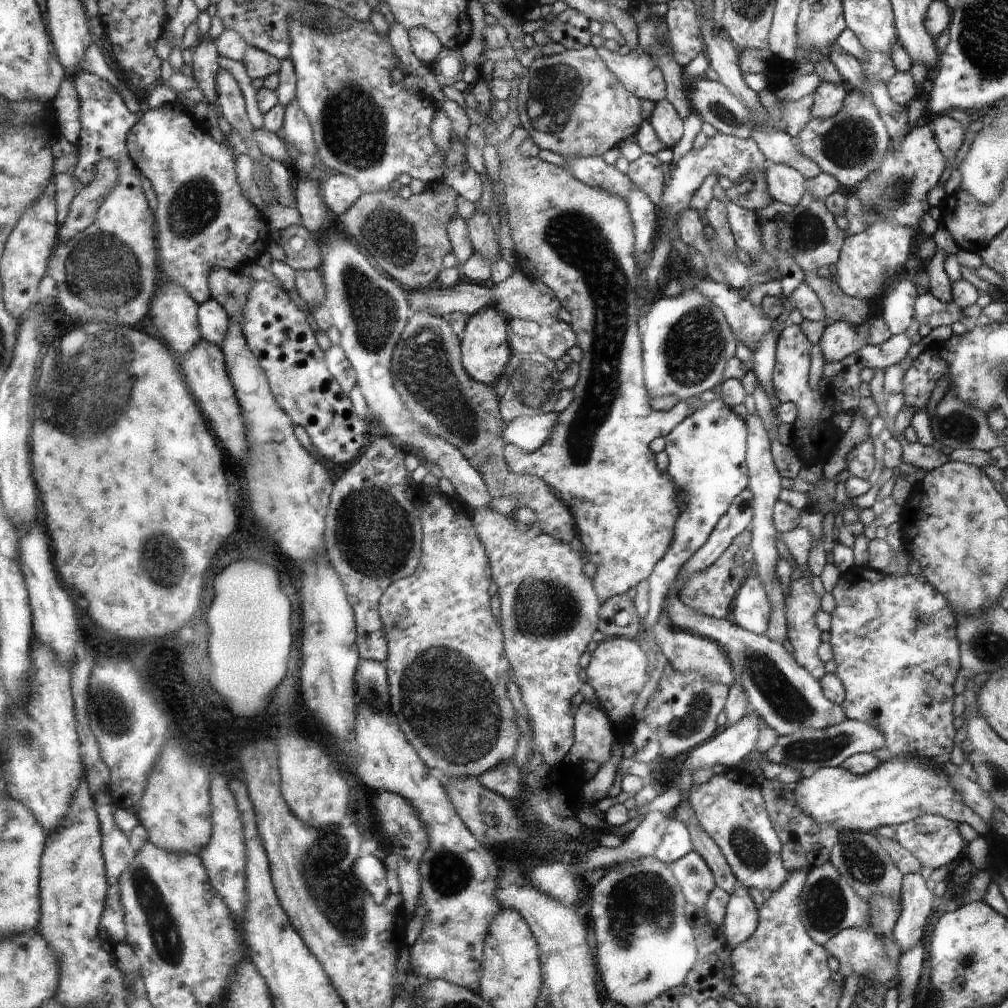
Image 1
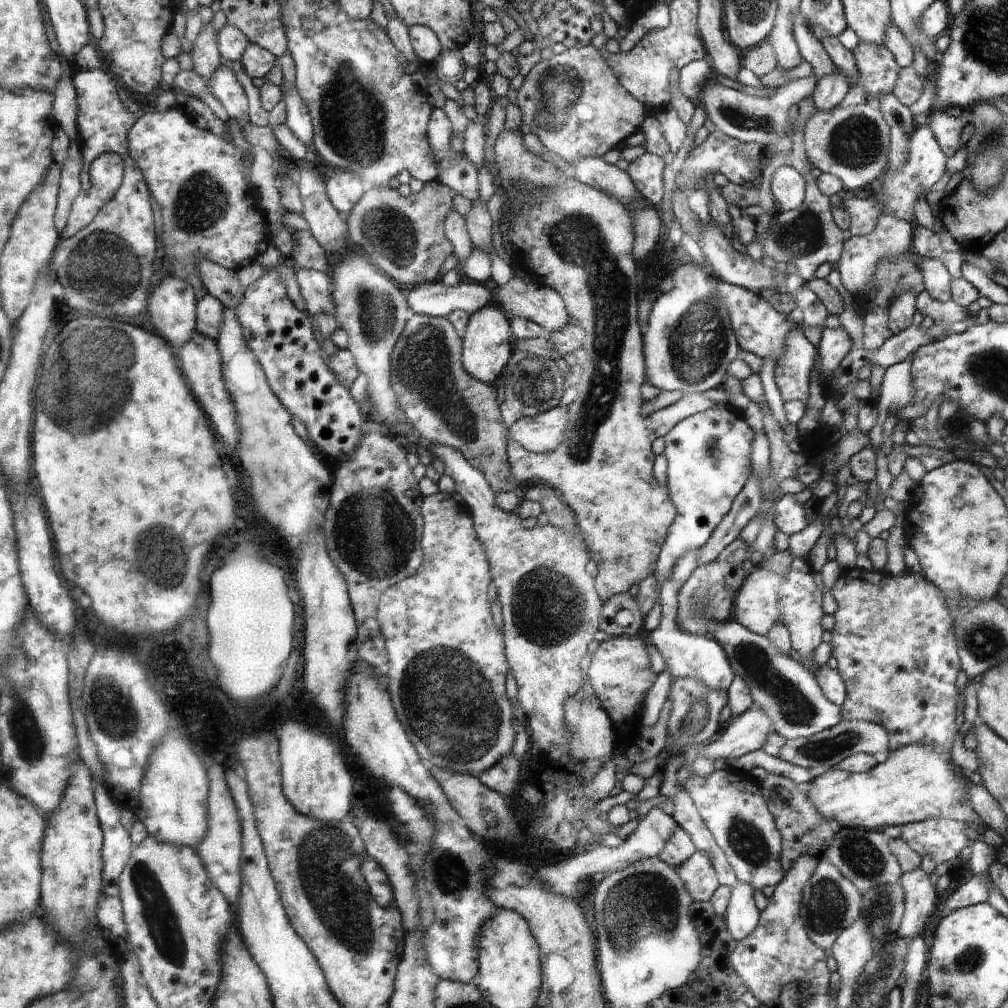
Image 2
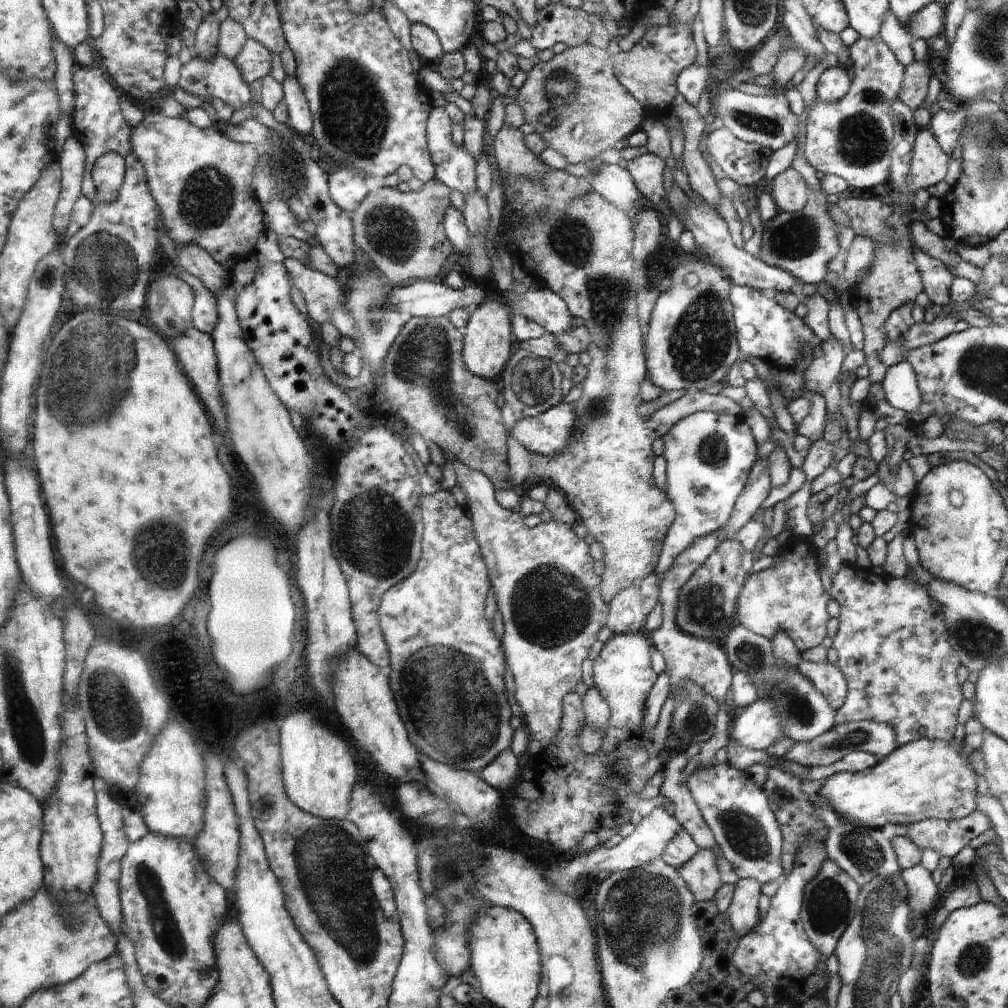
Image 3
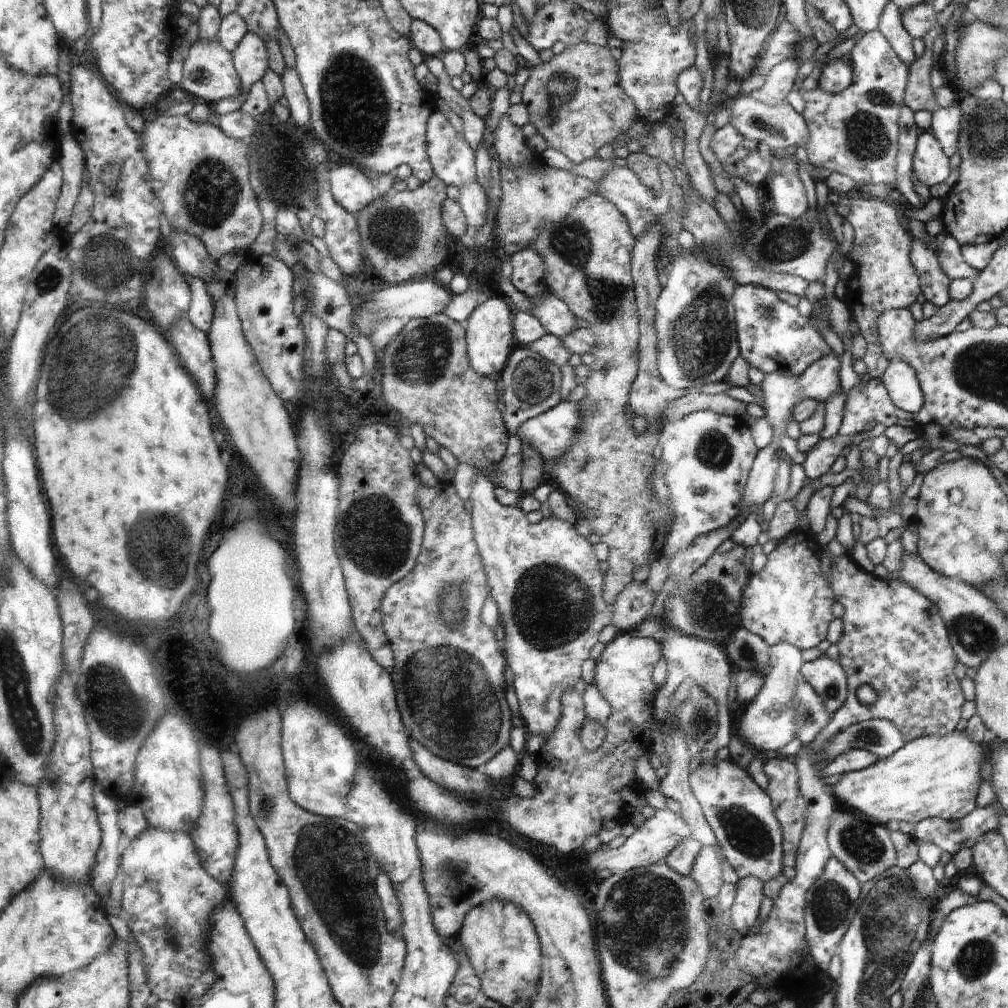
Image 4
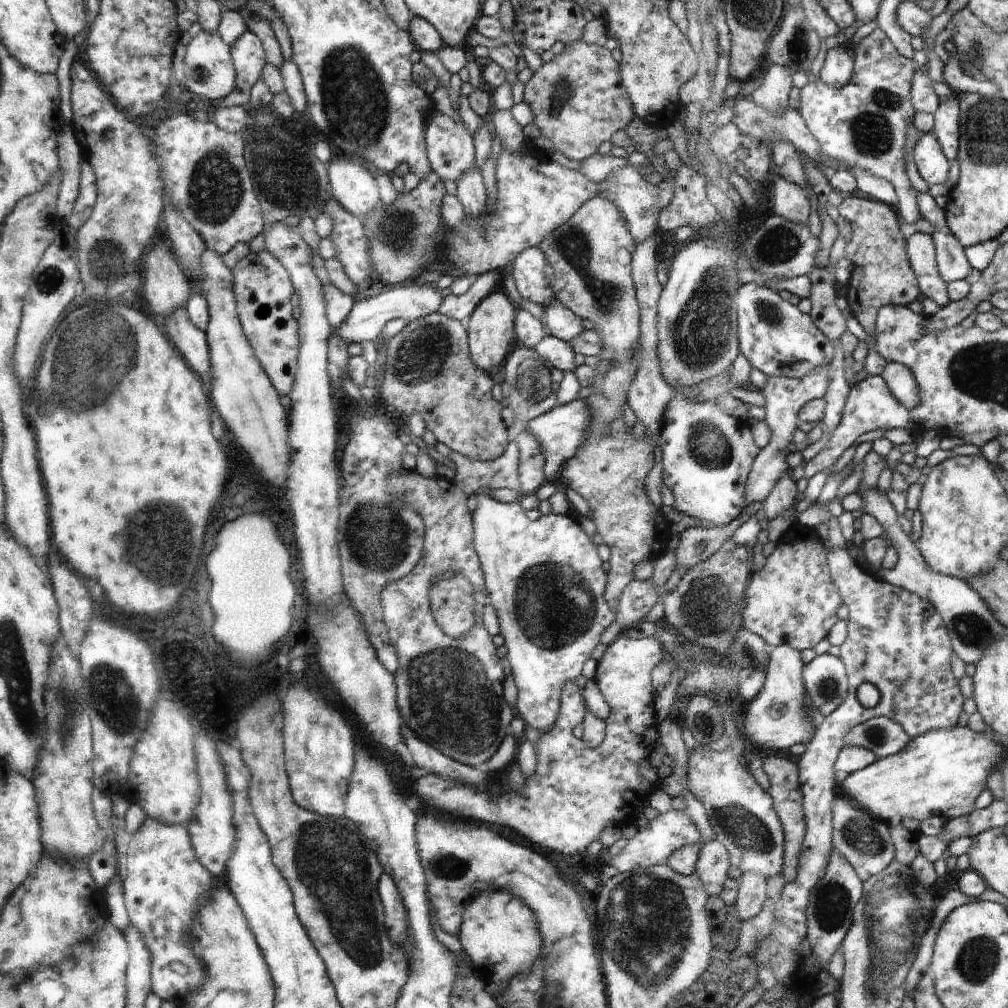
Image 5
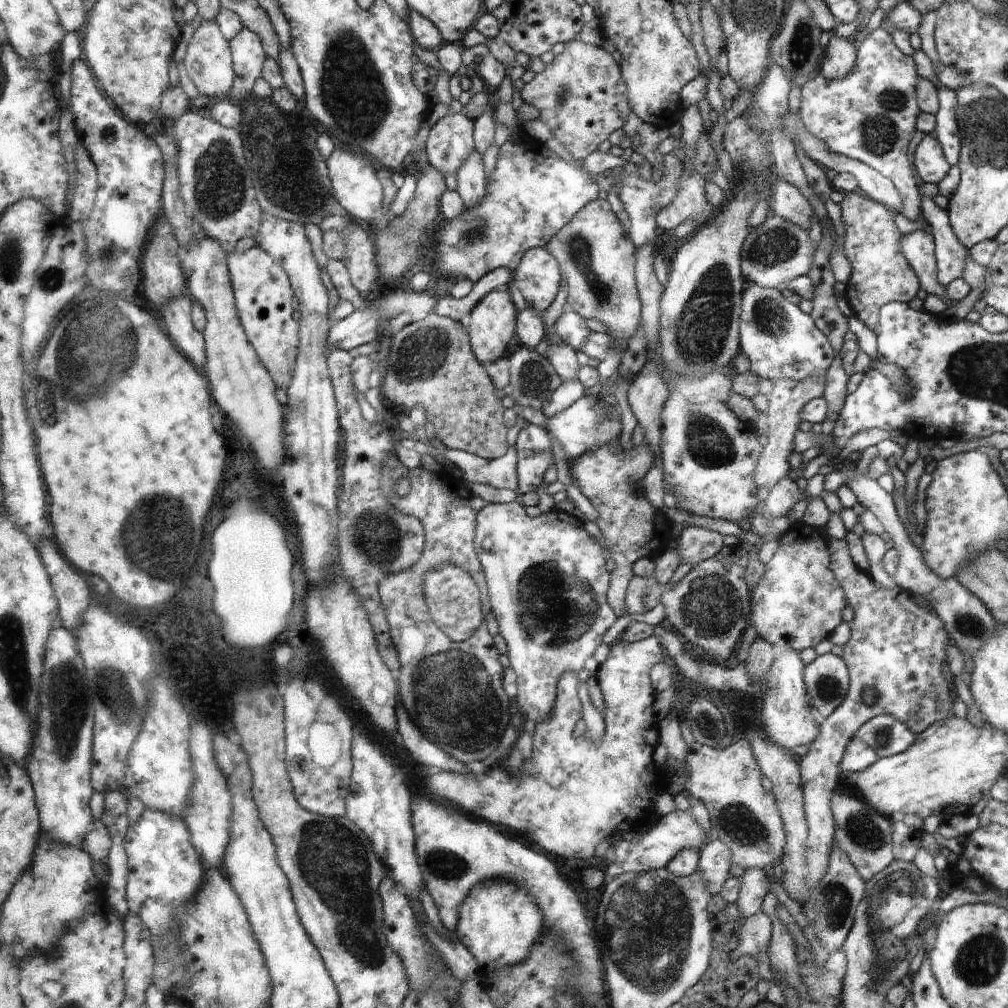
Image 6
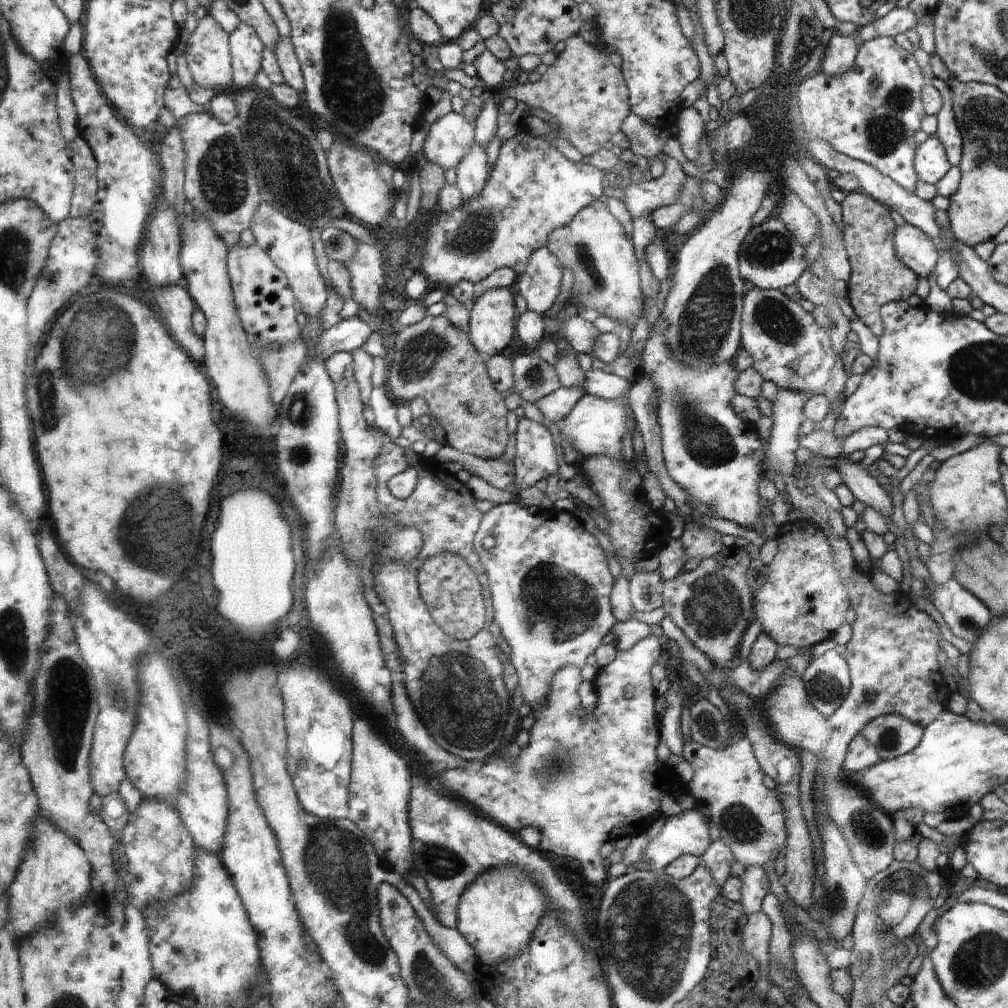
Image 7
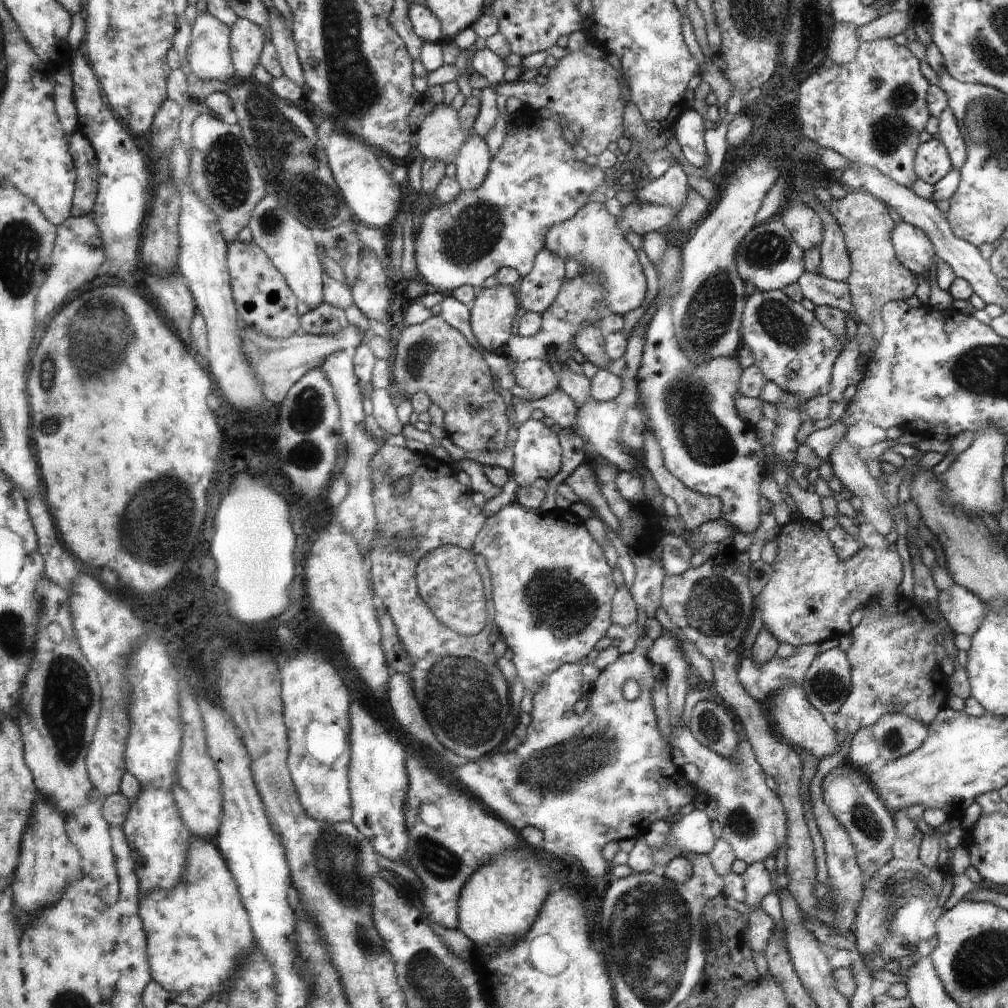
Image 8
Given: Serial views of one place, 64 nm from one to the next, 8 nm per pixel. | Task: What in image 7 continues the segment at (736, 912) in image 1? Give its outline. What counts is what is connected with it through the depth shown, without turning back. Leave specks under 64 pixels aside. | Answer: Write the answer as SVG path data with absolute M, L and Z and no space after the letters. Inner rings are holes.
M748 866L745 868L744 874L741 876L742 888L740 888L739 904L746 915L761 910L761 904L764 897L768 894L770 883L767 873L762 866Z

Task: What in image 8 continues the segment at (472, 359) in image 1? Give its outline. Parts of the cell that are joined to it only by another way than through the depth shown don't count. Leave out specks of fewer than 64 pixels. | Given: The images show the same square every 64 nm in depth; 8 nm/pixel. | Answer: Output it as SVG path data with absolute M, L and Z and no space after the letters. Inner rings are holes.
M498 284L481 288L471 306L470 324L474 338L488 354L506 346L512 337L512 322L518 310L518 300L508 286Z

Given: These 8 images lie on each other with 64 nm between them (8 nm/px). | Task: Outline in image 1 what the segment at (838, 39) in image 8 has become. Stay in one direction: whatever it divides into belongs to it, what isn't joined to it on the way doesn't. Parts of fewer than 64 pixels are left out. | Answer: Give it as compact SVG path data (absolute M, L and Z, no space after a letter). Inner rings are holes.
M821 81L820 86L813 92L811 116L813 118L828 118L840 112L848 91L843 83L832 84L832 82Z

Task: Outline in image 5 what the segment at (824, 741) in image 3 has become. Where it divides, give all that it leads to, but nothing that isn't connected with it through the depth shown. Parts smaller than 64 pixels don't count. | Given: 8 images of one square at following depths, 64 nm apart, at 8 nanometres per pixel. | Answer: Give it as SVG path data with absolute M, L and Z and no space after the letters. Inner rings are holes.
M878 716L850 730L850 734L845 737L844 746L852 746L852 744L862 746L872 750L877 758L881 759L900 753L911 740L901 723Z

